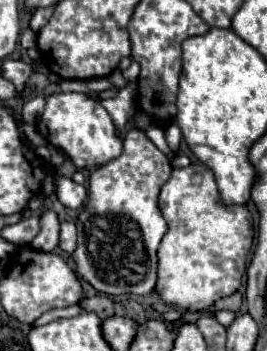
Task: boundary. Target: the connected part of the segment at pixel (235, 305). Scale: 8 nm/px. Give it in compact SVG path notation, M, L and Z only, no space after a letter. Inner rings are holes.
M235 292L235 294L227 296L227 298L217 300L217 302L215 302L215 310L231 310L231 312L239 312L239 310L241 310L241 304L243 304L241 300L243 300L241 294Z

